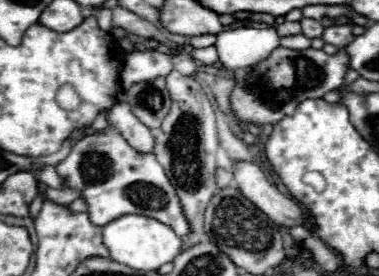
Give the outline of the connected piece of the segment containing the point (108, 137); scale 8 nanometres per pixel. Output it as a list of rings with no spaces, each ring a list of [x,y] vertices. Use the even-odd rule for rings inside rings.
[[[107,128],[107,132],[83,136],[71,148],[69,156],[55,166],[55,170],[67,188],[81,192],[89,220],[95,226],[103,228],[125,214],[141,214],[171,226],[179,236],[189,232],[189,224],[181,214],[181,202],[177,202],[177,194],[165,178],[165,170],[161,170],[157,158],[133,150],[117,130]]]

